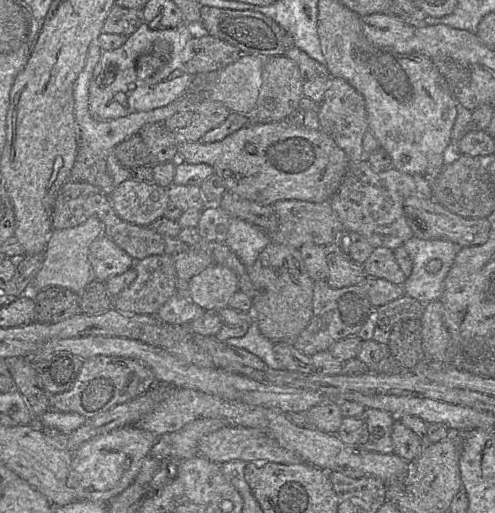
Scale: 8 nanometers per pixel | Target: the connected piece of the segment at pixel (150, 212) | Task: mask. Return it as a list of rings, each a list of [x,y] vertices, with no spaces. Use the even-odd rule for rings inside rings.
[[[128,178],[115,187],[110,194],[110,202],[122,220],[139,226],[149,226],[164,216],[169,196],[166,187]]]

